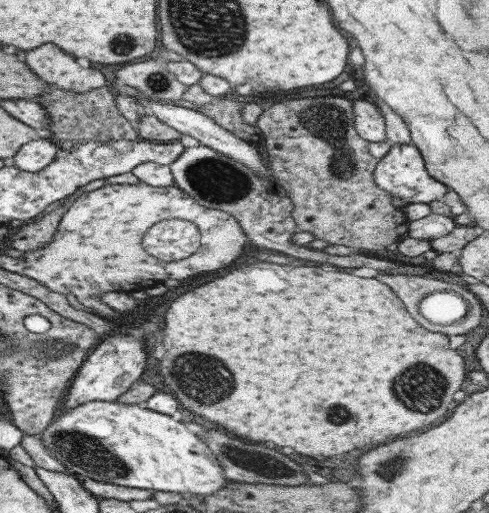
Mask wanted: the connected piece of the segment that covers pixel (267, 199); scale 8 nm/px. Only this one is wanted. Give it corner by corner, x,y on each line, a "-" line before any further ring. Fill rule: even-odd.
204,145
185,148
177,159
169,163
169,169
172,175
173,185
182,189
195,203
205,207
206,209
215,209
223,211
231,215
239,224
239,228
243,230
246,238
253,241
255,245
263,247
263,249
273,249
297,259
307,259
307,261
321,261
321,263
329,263
329,265
337,265
337,267
371,267
377,271
396,270
400,265
397,265
393,259
384,259
383,257
368,257
357,253
356,251
348,256
329,255
322,250
314,250
307,246
297,246
292,243
292,237
298,232
295,226
295,220
291,216
293,205
291,200
287,198
282,190
282,187
275,183
272,176
256,175
250,169
247,169
242,163
235,159
231,159
226,155
221,155
218,151
209,149

